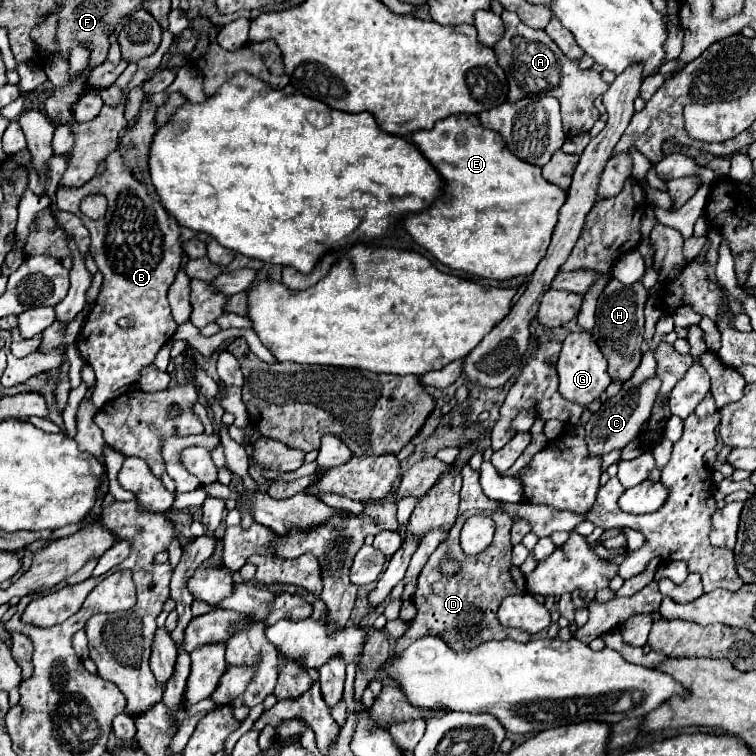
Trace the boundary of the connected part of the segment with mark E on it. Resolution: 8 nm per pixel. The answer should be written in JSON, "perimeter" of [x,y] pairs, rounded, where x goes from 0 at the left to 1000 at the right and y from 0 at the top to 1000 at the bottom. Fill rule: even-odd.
{"perimeter":[[[603,151],[603,153],[595,153],[595,156],[587,156],[582,159],[571,172],[553,172],[542,180],[542,185],[556,196],[556,201],[571,214],[571,220],[585,230],[587,241],[590,241],[590,265],[582,265],[577,267],[571,275],[556,280],[556,283],[545,283],[545,286],[537,286],[534,288],[534,302],[542,307],[542,312],[556,323],[561,325],[563,331],[569,331],[585,349],[601,354],[601,357],[614,357],[614,360],[622,360],[622,362],[630,362],[630,365],[638,365],[638,368],[648,368],[648,370],[675,370],[675,368],[683,368],[683,365],[704,365],[709,352],[714,349],[714,344],[722,339],[722,331],[728,325],[728,315],[730,315],[730,307],[735,302],[735,294],[738,294],[738,278],[741,272],[749,267],[749,254],[728,241],[722,241],[714,230],[714,220],[706,220],[706,217],[698,217],[688,209],[683,209],[667,190],[667,183],[653,175],[653,172],[646,172],[638,167],[638,161],[632,159],[630,151]]]}

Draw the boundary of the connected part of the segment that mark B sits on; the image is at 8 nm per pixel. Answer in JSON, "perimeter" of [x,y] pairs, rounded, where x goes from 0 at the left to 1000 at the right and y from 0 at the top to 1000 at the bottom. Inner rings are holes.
{"perimeter":[[[156,198],[146,201],[138,217],[138,228],[114,246],[79,246],[71,259],[71,267],[82,280],[106,286],[119,304],[119,333],[130,357],[138,362],[138,378],[101,450],[106,471],[127,495],[127,513],[122,519],[122,532],[127,537],[146,532],[156,513],[177,508],[183,489],[204,481],[209,463],[230,444],[235,429],[225,415],[220,384],[238,354],[241,339],[233,288],[225,286],[212,267],[196,259],[190,243],[177,235],[161,204],[156,204]],[[127,254],[135,254],[143,265],[143,278],[135,291],[119,291],[106,280],[106,265]],[[161,418],[175,421],[177,431],[167,437],[159,434],[156,423]]]}

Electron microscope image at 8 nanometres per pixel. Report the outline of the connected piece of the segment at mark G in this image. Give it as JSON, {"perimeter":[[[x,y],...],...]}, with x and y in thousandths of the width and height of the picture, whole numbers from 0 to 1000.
{"perimeter":[[[772,437],[757,439],[757,442],[749,444],[749,450],[743,452],[741,471],[738,471],[735,492],[738,492],[738,500],[741,500],[738,519],[743,521],[743,526],[762,532],[767,537],[778,537],[786,529],[791,529],[796,524],[796,519],[804,513],[804,508],[810,505],[810,500],[802,492],[802,476],[794,468],[794,460],[783,450],[783,444]]]}

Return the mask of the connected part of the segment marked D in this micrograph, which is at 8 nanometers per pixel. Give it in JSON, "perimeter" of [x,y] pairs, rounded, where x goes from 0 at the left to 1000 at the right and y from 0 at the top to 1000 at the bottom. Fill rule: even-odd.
{"perimeter":[[[619,675],[603,685],[601,698],[595,701],[593,712],[587,717],[582,717],[582,722],[571,730],[571,735],[566,738],[563,749],[558,751],[558,757],[553,762],[553,778],[550,778],[550,786],[545,788],[545,796],[550,802],[550,815],[542,820],[542,831],[537,833],[537,839],[524,847],[521,868],[532,865],[534,857],[540,857],[545,839],[553,839],[550,844],[558,844],[563,839],[579,841],[585,847],[587,844],[611,844],[611,849],[608,849],[611,857],[627,857],[646,847],[667,847],[667,844],[680,844],[685,849],[701,847],[701,841],[696,836],[688,836],[688,833],[683,836],[683,833],[667,831],[656,815],[659,802],[669,788],[696,783],[696,762],[690,759],[690,754],[685,749],[677,746],[677,738],[675,738],[677,735],[675,698],[677,698],[677,685],[672,685],[672,680],[656,680],[656,677],[646,677],[646,675]],[[624,680],[640,680],[656,690],[656,706],[653,706],[651,720],[632,735],[616,735],[608,728],[608,717],[606,717],[608,698],[611,698],[614,688]],[[587,738],[603,741],[608,746],[608,754],[603,759],[590,762],[585,757]]]}

